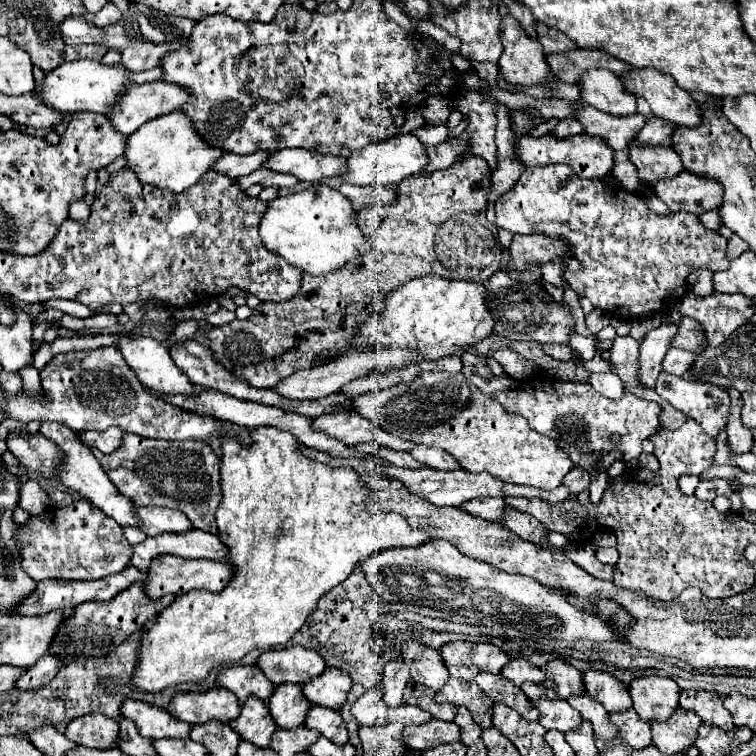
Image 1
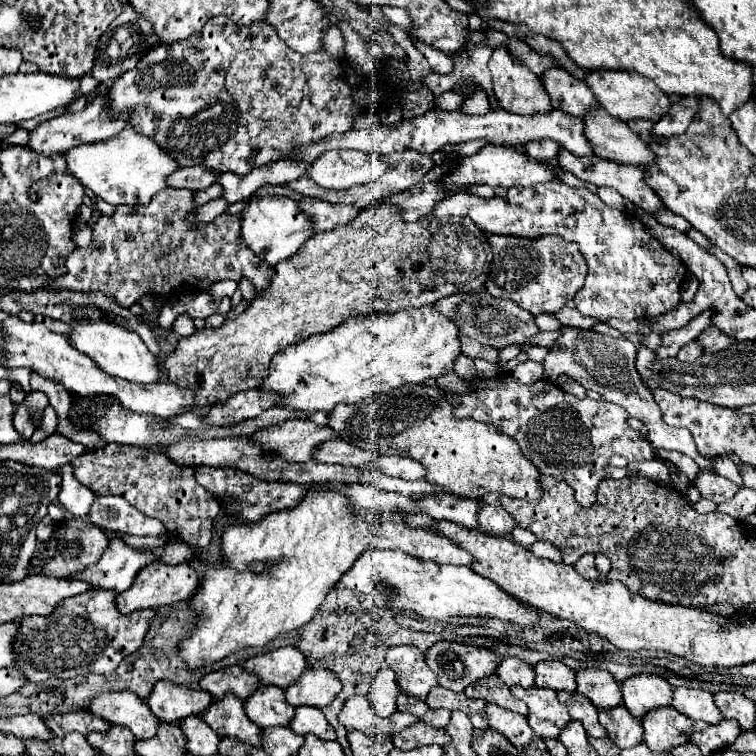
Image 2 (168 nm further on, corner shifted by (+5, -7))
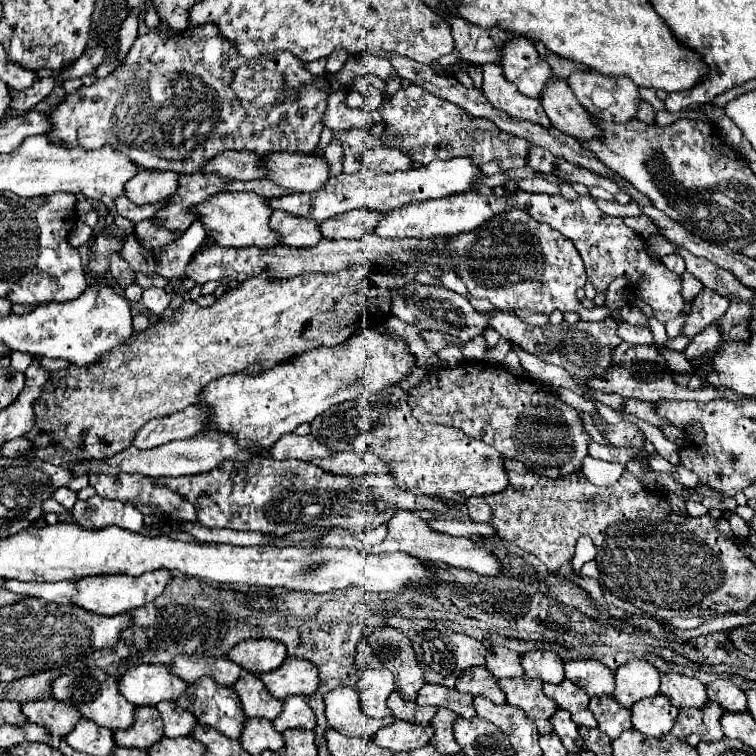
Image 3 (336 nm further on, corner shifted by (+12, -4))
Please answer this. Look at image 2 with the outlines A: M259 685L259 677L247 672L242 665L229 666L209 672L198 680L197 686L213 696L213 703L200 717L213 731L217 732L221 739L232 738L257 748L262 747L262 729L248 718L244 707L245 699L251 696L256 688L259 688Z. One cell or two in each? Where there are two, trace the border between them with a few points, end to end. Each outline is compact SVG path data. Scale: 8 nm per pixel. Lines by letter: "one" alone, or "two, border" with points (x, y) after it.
A: two, border (213, 699), (221, 699), (227, 693), (234, 693), (244, 700)

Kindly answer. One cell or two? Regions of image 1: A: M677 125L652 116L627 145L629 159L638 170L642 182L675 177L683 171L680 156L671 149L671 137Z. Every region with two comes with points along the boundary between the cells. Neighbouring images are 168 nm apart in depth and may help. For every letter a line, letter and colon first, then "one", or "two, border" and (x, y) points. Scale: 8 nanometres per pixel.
A: two, border (636, 137), (644, 143), (651, 145), (670, 144)

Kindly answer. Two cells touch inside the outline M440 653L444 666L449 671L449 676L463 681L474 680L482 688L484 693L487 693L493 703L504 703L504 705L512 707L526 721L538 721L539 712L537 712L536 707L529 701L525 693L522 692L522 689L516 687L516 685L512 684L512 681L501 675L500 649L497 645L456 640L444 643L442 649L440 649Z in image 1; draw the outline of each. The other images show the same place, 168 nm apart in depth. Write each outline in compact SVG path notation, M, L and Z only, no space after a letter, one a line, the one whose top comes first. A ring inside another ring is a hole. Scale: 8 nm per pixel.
M452 641L440 649L444 666L449 676L463 681L472 681L479 673L501 674L500 649L492 643Z
M483 672L476 675L473 680L484 693L487 693L493 703L504 703L504 705L512 707L526 721L538 721L539 712L534 704L529 701L520 687L516 687L512 681L501 674Z

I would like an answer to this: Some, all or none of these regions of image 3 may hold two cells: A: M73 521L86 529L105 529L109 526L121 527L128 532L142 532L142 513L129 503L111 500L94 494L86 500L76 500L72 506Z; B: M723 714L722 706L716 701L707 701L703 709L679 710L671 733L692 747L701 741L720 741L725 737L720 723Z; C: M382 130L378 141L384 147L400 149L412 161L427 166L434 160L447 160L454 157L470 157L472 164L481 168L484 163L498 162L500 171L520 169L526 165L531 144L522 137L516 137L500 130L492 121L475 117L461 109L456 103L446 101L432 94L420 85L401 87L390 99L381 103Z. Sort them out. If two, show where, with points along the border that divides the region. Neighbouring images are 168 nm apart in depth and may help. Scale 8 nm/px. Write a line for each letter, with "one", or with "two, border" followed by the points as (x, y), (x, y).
A: one
B: one
C: one

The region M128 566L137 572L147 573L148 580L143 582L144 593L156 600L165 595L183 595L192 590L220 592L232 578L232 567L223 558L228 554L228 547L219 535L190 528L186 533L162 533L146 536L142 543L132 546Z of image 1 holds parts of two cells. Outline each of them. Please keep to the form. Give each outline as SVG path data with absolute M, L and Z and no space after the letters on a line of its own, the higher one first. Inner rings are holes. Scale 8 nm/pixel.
M190 528L186 533L162 533L146 536L142 543L132 546L128 566L147 573L151 562L159 555L176 555L184 559L223 560L228 547L219 535Z
M159 555L149 565L148 580L143 582L144 593L148 598L156 600L165 595L183 595L192 590L220 592L226 587L227 581L230 581L232 575L232 567L229 567L224 560L184 559L176 555Z

